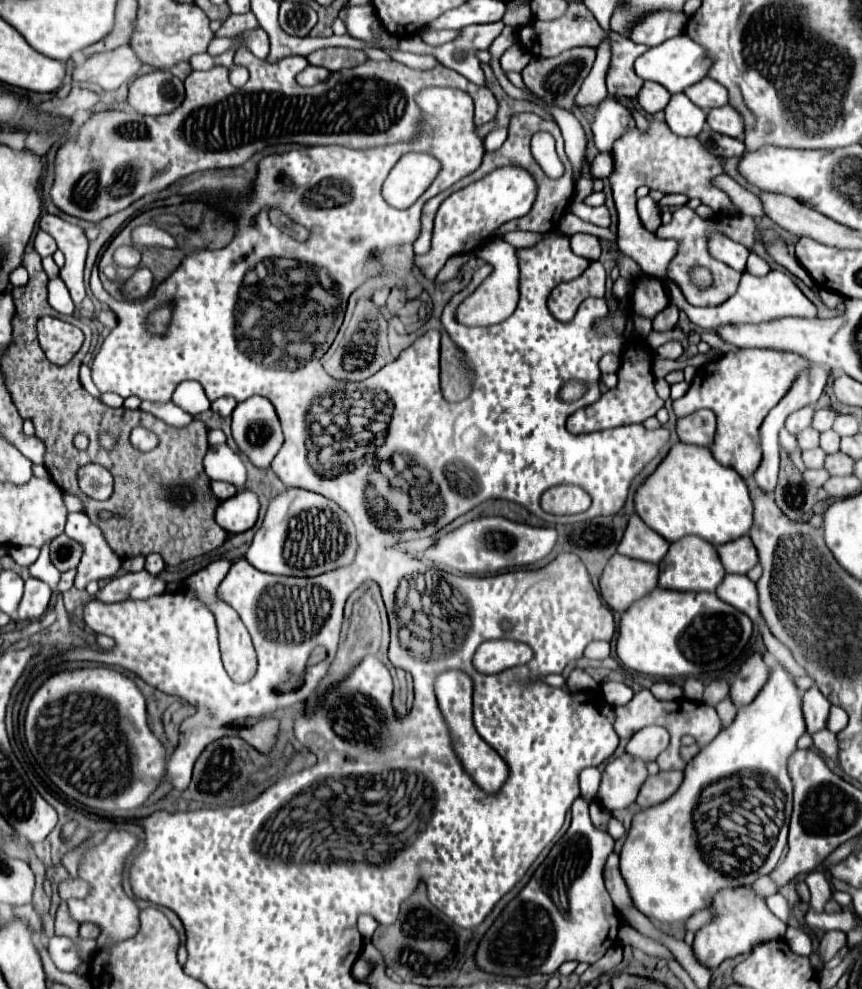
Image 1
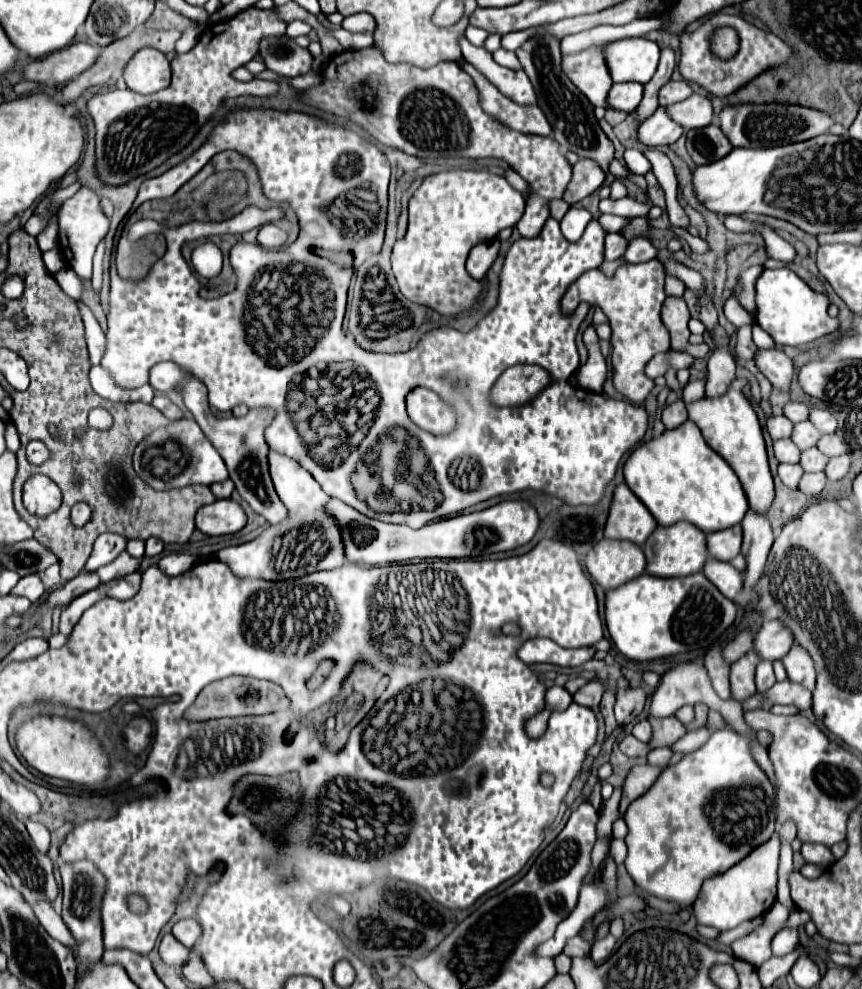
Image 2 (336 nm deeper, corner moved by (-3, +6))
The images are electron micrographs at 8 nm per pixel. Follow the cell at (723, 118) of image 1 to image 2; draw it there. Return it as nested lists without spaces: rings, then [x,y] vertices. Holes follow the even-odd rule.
[[[693,94],[683,102],[677,102],[673,106],[665,106],[665,110],[669,112],[669,116],[673,116],[673,120],[677,120],[677,124],[681,124],[685,130],[691,128],[705,128],[711,124],[713,118],[713,108],[711,102],[705,96]]]

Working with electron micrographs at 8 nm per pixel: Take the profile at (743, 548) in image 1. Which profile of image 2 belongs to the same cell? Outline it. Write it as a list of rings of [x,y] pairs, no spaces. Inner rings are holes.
[[[741,524],[725,528],[721,532],[707,534],[707,552],[723,562],[729,562],[741,552]]]

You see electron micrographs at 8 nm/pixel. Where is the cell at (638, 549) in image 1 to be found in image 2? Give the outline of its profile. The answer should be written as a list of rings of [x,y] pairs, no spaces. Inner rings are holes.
[[[619,484],[613,492],[613,500],[609,506],[605,538],[643,544],[655,528],[657,522],[645,508],[645,504],[641,504],[641,500],[627,488],[627,484]]]

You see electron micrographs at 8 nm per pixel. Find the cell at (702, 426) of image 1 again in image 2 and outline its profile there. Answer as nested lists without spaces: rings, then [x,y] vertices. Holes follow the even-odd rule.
[[[677,400],[669,406],[665,406],[661,412],[661,422],[665,424],[665,428],[677,428],[685,420],[687,420],[687,408],[685,408],[683,400]]]

